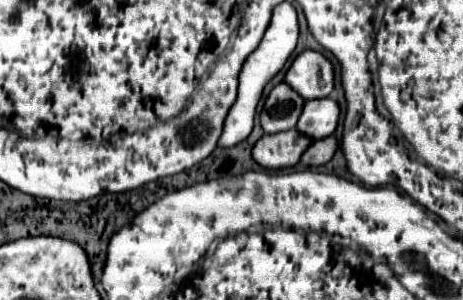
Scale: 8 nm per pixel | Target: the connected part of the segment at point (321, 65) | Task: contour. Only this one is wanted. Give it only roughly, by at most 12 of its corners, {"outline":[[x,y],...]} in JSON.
{"outline":[[324,54],[296,56],[284,82],[304,100],[334,90],[334,66]]}

